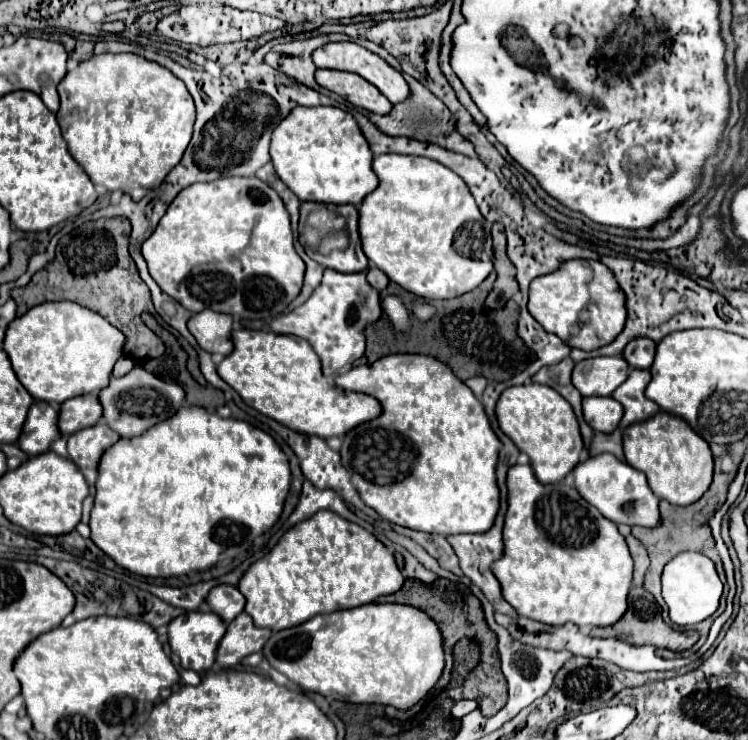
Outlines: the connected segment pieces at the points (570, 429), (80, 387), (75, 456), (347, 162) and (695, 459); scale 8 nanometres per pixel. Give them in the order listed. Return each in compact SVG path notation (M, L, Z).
M539 383L509 387L501 393L495 413L501 431L517 445L521 453L529 455L537 481L561 481L577 465L579 453L583 449L579 423L573 409L563 397L559 397L555 389L549 389Z
M41 303L13 319L3 339L13 371L33 399L63 403L109 385L111 369L123 355L125 337L97 313L73 303Z
M97 423L93 427L81 429L69 435L69 441L67 441L69 459L81 469L83 467L95 469L103 451L111 447L115 441L119 441L119 435L113 433L109 427L105 427L105 423Z
M295 107L271 135L271 161L279 179L301 199L317 203L353 203L359 205L367 193L377 187L377 175L371 169L373 153L357 127L355 119L339 107Z
M659 411L641 423L629 425L623 429L623 449L627 463L645 473L651 491L671 505L691 505L711 485L713 457L709 443L677 415Z

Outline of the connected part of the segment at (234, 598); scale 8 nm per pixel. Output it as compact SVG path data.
M217 585L209 591L205 603L217 613L225 623L231 623L245 607L245 597L235 585Z

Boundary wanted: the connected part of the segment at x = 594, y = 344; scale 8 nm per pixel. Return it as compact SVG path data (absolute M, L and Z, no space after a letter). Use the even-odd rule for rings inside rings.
M569 259L561 263L555 273L547 273L533 279L529 287L527 309L547 333L555 333L563 343L583 351L593 351L611 343L621 333L627 317L625 297L613 273L609 273L609 269L599 261L583 259ZM595 311L601 315L601 325L597 331L595 319L599 315Z

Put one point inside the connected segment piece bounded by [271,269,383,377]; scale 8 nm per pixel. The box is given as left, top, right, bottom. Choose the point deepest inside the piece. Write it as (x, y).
(333, 320)

